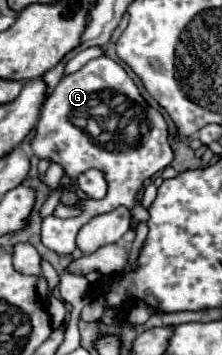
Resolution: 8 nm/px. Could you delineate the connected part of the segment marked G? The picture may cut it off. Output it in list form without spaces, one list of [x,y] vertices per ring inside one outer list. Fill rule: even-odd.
[[[104,54],[60,80],[44,102],[42,116],[36,124],[36,138],[32,140],[30,148],[38,158],[62,164],[64,172],[72,178],[90,168],[100,168],[108,182],[106,198],[82,200],[80,216],[56,218],[52,214],[44,218],[42,244],[56,254],[72,254],[78,248],[78,230],[94,216],[112,212],[118,206],[132,210],[136,206],[136,192],[140,186],[152,176],[160,174],[174,160],[164,116],[146,104],[126,70]]]

